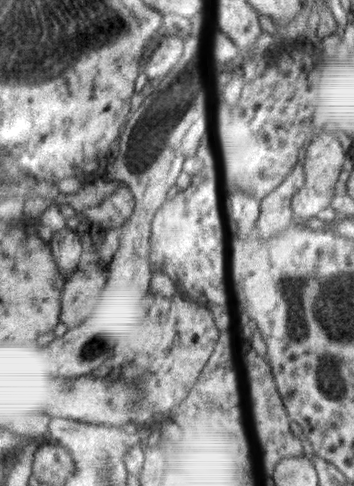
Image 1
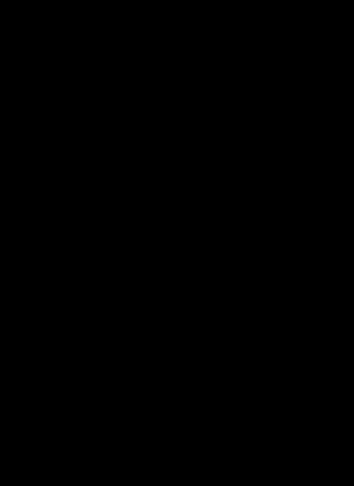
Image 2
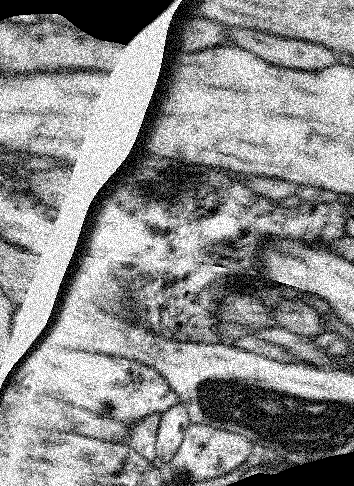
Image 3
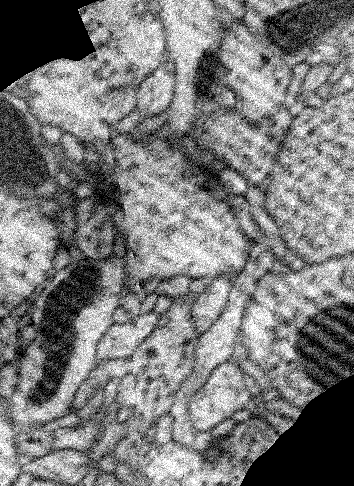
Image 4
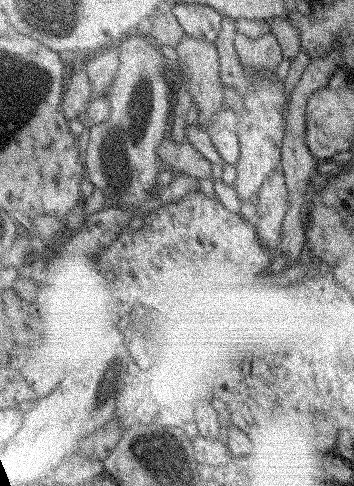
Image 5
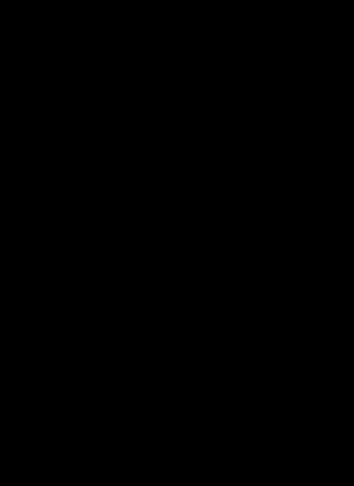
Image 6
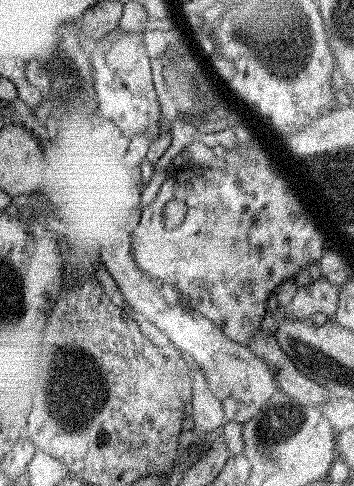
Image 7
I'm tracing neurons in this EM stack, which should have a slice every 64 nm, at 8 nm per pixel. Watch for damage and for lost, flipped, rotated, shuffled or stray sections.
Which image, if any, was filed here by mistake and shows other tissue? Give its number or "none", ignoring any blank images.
3

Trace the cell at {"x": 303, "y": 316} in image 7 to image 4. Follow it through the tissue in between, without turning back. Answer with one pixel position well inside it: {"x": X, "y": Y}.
{"x": 156, "y": 92}

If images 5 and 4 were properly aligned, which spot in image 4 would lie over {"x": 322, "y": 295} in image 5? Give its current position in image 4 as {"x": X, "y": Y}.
{"x": 305, "y": 253}

